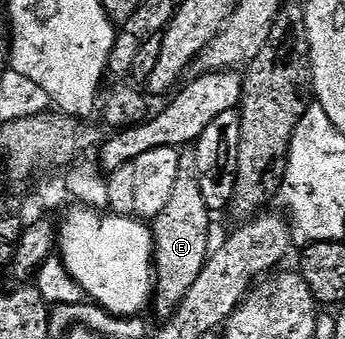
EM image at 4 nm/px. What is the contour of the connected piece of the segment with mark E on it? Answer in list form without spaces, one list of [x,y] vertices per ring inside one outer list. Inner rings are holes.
[[[190,148],[183,149],[178,155],[176,168],[176,185],[172,188],[172,197],[168,200],[164,212],[157,214],[152,220],[154,235],[154,292],[152,295],[152,310],[159,314],[162,320],[167,320],[180,308],[182,302],[187,301],[189,289],[196,283],[201,269],[212,250],[210,244],[210,219],[212,213],[204,202],[204,195],[200,188],[200,176],[197,170],[197,156]]]

